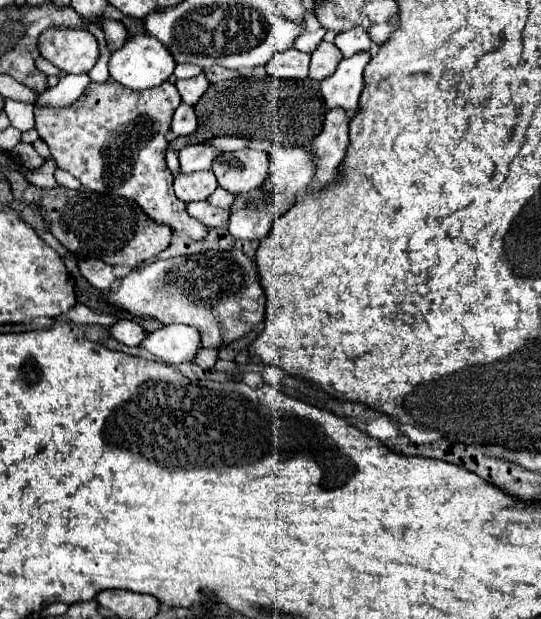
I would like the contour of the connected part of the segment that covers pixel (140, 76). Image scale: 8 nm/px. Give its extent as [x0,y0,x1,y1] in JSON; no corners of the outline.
[110,32,176,90]

